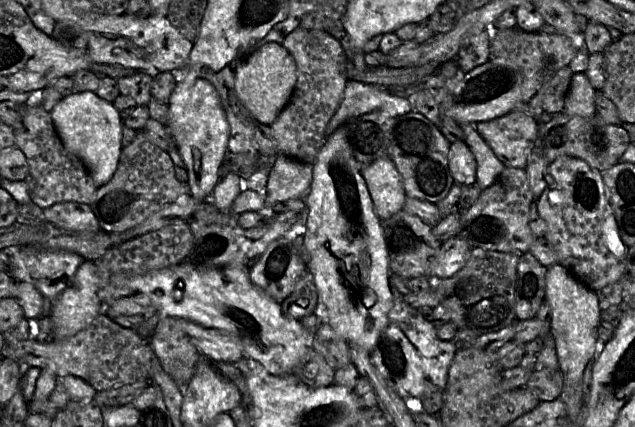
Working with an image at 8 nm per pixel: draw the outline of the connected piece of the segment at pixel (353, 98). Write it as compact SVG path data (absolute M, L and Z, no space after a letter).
M348 80L343 100L335 113L332 117L331 121L329 122L327 129L326 129L326 136L327 138L341 125L344 125L346 121L357 118L361 115L379 111L384 113L386 116L399 118L409 112L413 111L412 105L409 101L409 97L406 98L405 96L397 96L403 94L392 94L386 89L381 89L377 86L368 85L366 83L361 83L354 80Z

